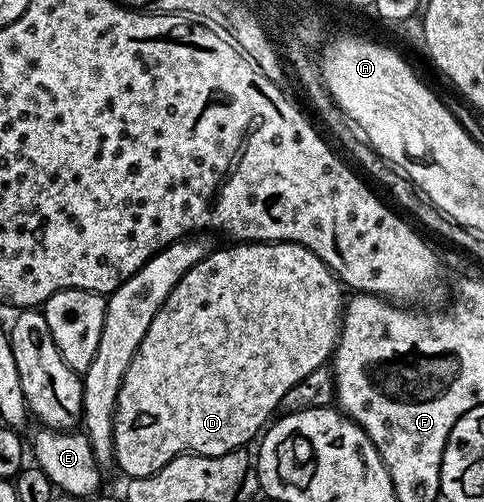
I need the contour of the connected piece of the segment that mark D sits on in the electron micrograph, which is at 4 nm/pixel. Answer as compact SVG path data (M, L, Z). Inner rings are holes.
M237 242L237 243L234 243L234 244L233 244L233 245L232 245L232 246L225 246L225 247L229 247L229 248L221 248L221 249L219 249L219 250L218 250L218 252L217 252L217 249L216 249L216 250L213 250L213 251L210 251L210 253L209 253L209 255L207 255L207 256L205 256L205 257L203 257L203 258L202 258L202 259L201 259L201 261L200 261L200 262L198 262L198 263L197 263L197 264L196 264L196 265L195 265L195 266L194 266L194 267L193 267L193 268L192 268L192 269L191 269L191 270L187 270L187 274L183 274L183 278L182 278L182 279L181 279L181 280L180 280L180 281L179 281L179 282L178 282L178 283L177 283L177 285L176 285L176 286L175 286L175 290L171 290L171 294L170 294L170 295L169 295L169 297L168 297L168 298L167 298L167 302L163 302L163 306L162 306L162 307L161 307L161 309L160 309L160 310L159 310L159 314L155 314L155 322L151 322L151 326L147 326L147 334L143 334L143 342L139 342L139 350L138 350L138 351L137 351L137 353L136 353L136 354L135 354L135 358L131 358L131 366L127 366L127 374L126 374L126 375L125 375L125 377L124 377L124 378L123 378L123 386L119 386L119 398L118 398L118 399L117 399L117 409L116 409L116 410L115 410L115 418L114 418L114 419L113 419L113 459L114 459L114 461L115 461L115 464L116 464L116 467L118 467L118 466L119 466L119 467L121 467L121 468L122 468L122 470L123 470L123 471L125 471L125 472L126 472L126 474L127 474L127 475L126 475L126 477L129 477L129 478L132 478L132 477L139 477L139 476L149 476L149 475L155 475L155 474L156 474L156 472L157 472L157 471L159 471L159 470L163 470L163 468L164 468L164 467L165 467L165 466L167 466L167 464L168 464L168 463L169 463L169 462L171 462L171 460L172 460L172 459L174 459L174 458L175 458L175 457L177 457L177 456L181 456L181 455L183 455L183 454L185 454L185 453L193 453L193 454L195 454L195 455L201 455L201 456L217 456L217 455L223 455L223 454L227 454L227 453L228 453L228 452L231 452L231 451L235 451L235 449L236 449L236 448L244 448L244 447L246 447L246 445L248 445L248 444L249 444L249 442L248 442L248 440L253 440L253 439L254 439L254 440L253 440L253 441L256 441L256 440L257 440L257 439L258 439L258 436L259 436L259 433L260 433L260 432L261 432L261 431L262 431L262 429L264 429L264 428L265 428L265 427L266 427L266 425L268 425L268 424L269 424L269 423L270 423L270 421L272 421L272 420L273 420L273 419L274 419L274 416L275 416L275 413L276 413L276 412L277 412L277 411L278 411L278 409L280 409L280 407L281 407L281 399L282 399L282 398L283 398L283 396L284 396L284 395L285 395L285 394L287 394L287 392L288 392L288 391L289 391L289 390L291 390L291 388L292 388L292 387L293 387L293 386L295 386L295 384L296 384L296 383L298 383L298 382L300 382L300 380L301 380L301 379L303 379L303 378L306 378L306 377L307 377L307 376L308 376L308 375L309 375L309 374L311 374L311 372L312 372L312 371L313 371L313 370L315 370L315 369L316 369L316 368L317 368L317 367L323 367L323 366L325 366L325 365L326 365L326 364L327 364L327 361L328 361L328 360L329 360L329 359L330 359L330 357L332 357L332 354L333 354L333 349L334 349L334 348L336 348L336 347L337 347L337 340L338 340L338 339L339 339L339 337L341 337L341 317L342 317L342 315L343 315L343 313L344 313L344 311L345 311L345 305L346 305L346 303L347 303L347 292L346 292L346 289L345 289L345 288L344 288L344 287L343 287L343 285L342 285L342 283L341 283L341 281L340 281L340 280L338 280L338 278L337 278L337 275L335 275L335 273L334 273L334 272L332 272L332 270L331 270L331 269L329 269L329 267L328 267L328 266L326 266L326 264L324 264L324 263L323 263L323 262L322 262L322 260L321 260L321 259L320 259L320 258L319 258L319 257L317 257L317 256L316 256L316 255L315 255L315 254L311 254L311 250L307 250L307 249L306 249L306 248L304 248L304 247L303 247L303 246L299 246L299 245L298 245L298 244L275 244L275 243L272 243L272 242Z

